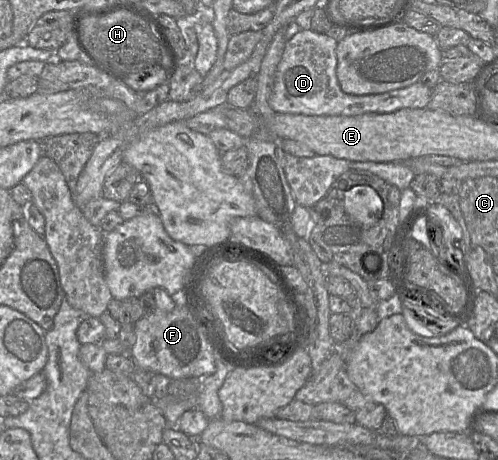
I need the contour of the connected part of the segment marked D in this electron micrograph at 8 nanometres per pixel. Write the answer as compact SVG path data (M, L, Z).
M310 29L299 31L286 42L270 97L270 106L276 113L358 116L366 113L387 114L401 109L427 108L432 89L420 81L381 94L353 95L343 92L336 74L337 44L333 37Z

